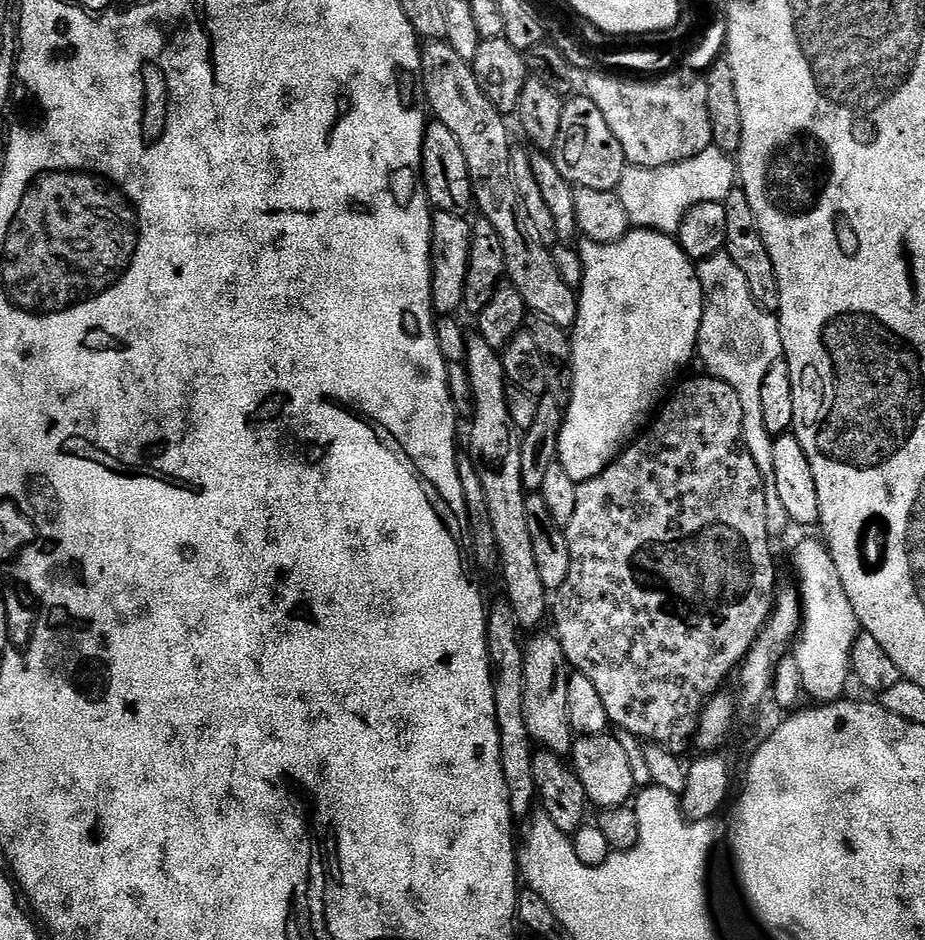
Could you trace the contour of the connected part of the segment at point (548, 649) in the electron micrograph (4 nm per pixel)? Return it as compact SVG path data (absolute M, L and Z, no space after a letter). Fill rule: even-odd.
M555 635L536 636L527 641L524 650L526 674L526 726L541 749L568 754L574 743L570 722L570 678L572 672L566 654Z

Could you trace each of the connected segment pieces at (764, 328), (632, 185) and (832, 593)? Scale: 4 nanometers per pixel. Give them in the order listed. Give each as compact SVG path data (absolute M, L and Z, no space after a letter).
M725 251L699 261L696 264L696 277L704 295L702 322L696 339L698 356L704 361L707 371L729 384L742 402L744 445L758 466L758 474L762 474L766 490L767 534L771 539L778 540L792 523L779 497L775 479L774 437L766 430L766 422L762 420L762 382L766 374L770 374L770 366L774 366L774 362L784 355L780 318L777 313L758 306L754 294L750 294L750 285L742 270L738 270L734 258L730 258Z
M710 147L702 150L689 160L683 160L670 166L658 166L657 168L634 168L627 167L622 174L622 182L618 189L618 195L622 206L626 206L629 225L638 228L649 228L655 232L666 232L669 234L679 233L682 226L682 218L694 206L702 202L723 202L730 195L733 188L738 184L738 164L729 153Z
M804 540L792 556L796 576L800 579L798 591L802 609L800 635L794 644L798 671L802 673L802 689L816 702L835 702L845 695L852 675L852 651L861 632L860 623L846 598L842 578L838 578L838 566L830 554L827 543Z

